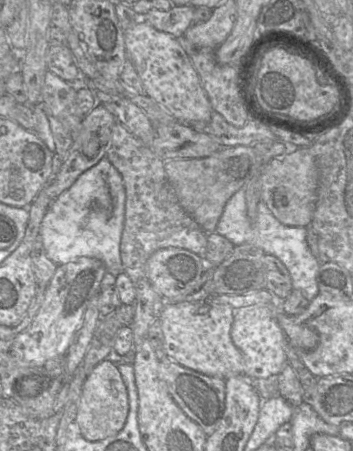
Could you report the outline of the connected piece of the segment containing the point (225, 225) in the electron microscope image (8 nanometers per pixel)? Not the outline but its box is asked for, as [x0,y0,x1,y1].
[215,185,321,300]

